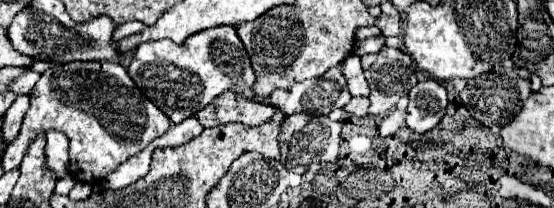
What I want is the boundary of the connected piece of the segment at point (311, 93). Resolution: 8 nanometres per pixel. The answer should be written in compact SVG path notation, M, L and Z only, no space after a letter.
M334 66L316 80L304 80L288 90L274 90L266 104L278 108L286 116L292 114L330 114L334 108L348 104L350 94L342 76L342 66Z

